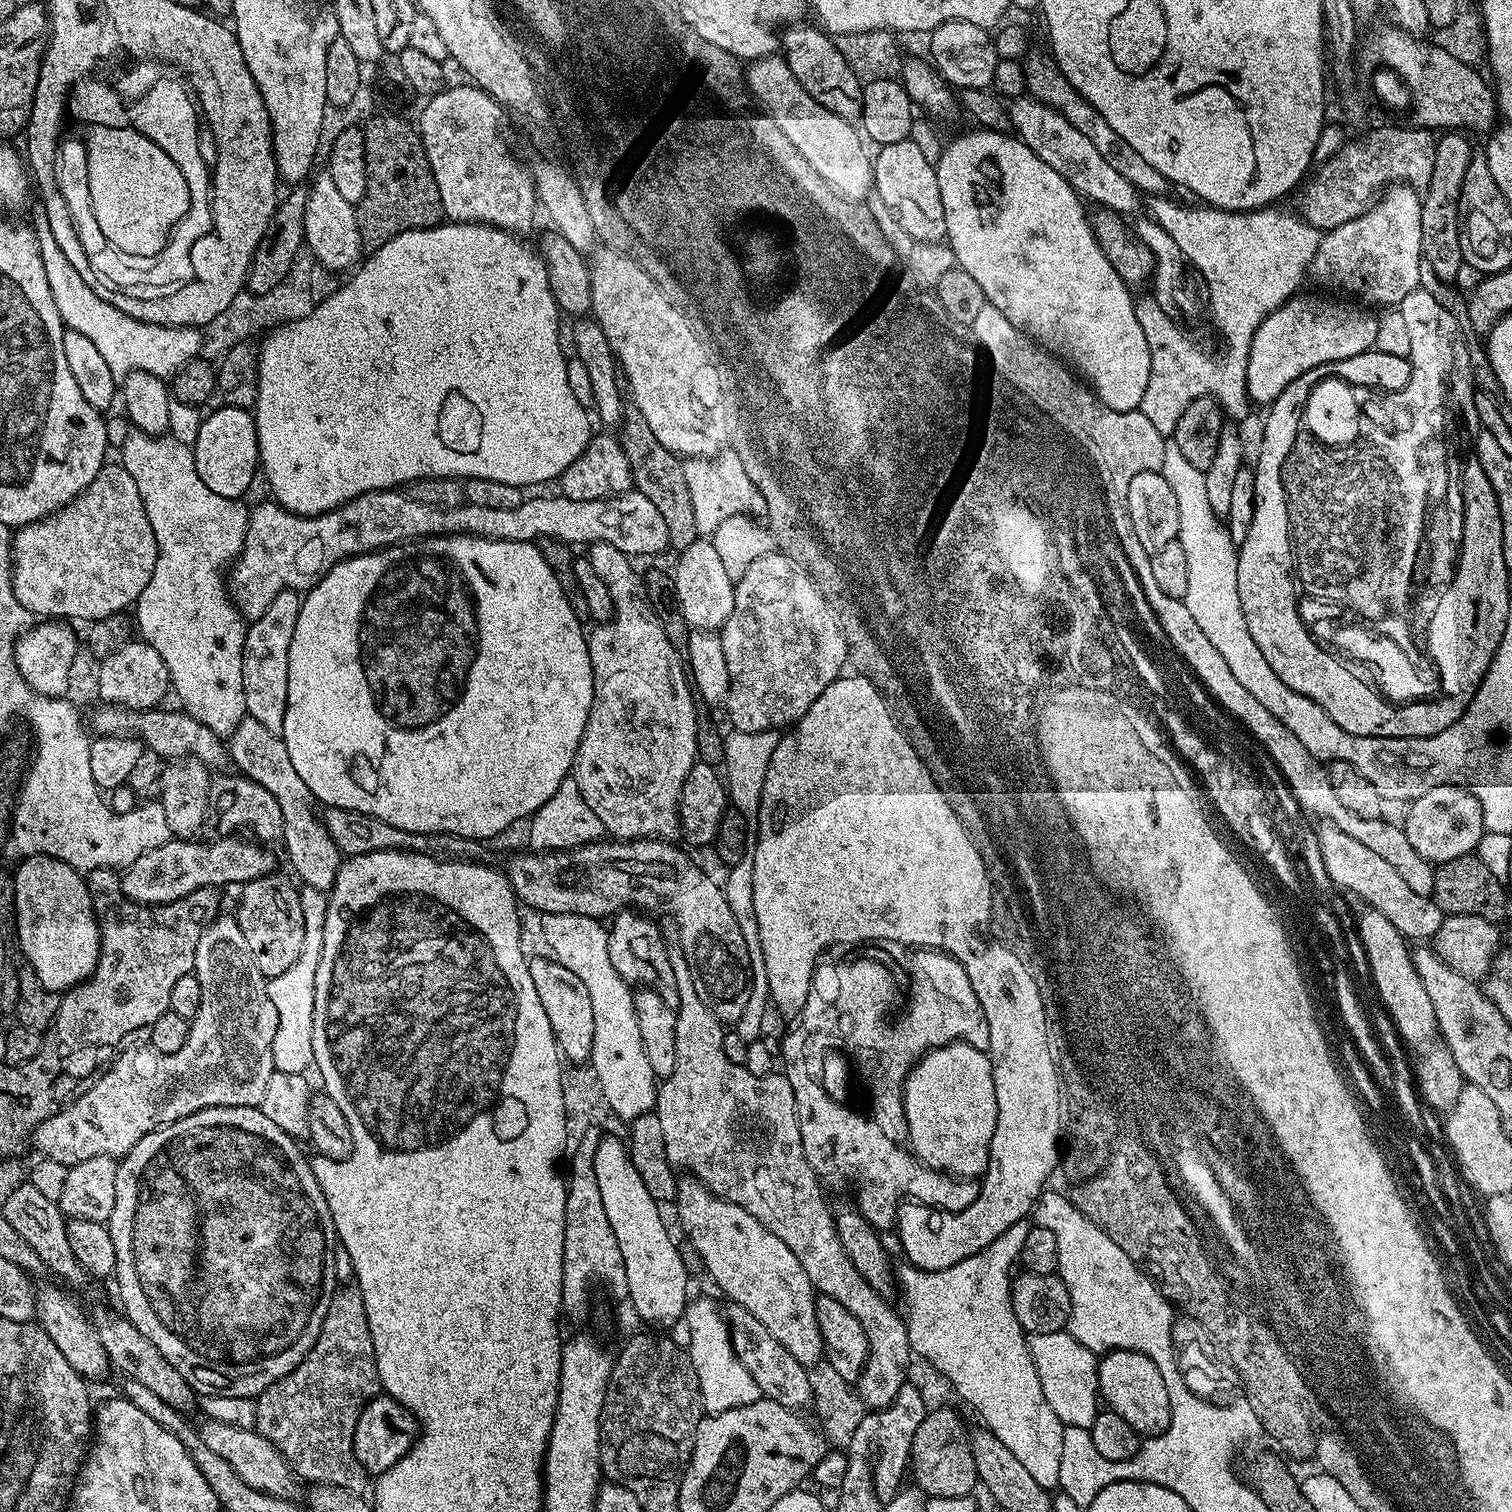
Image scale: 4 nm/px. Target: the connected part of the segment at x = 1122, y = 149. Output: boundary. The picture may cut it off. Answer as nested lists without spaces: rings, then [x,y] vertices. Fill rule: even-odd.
[[[1040,52],[1029,53],[1025,57],[1023,65],[1027,93],[1039,102],[1058,110],[1082,134],[1086,134],[1086,137],[1094,142],[1103,158],[1106,158],[1110,165],[1114,166],[1114,169],[1118,170],[1137,190],[1149,197],[1162,196],[1169,191],[1170,185],[1167,178],[1158,174],[1158,170],[1154,170],[1154,166],[1150,166],[1150,162],[1146,162],[1146,158],[1142,158],[1142,154],[1138,154],[1138,150],[1134,150],[1134,146],[1130,146],[1130,142],[1126,142],[1126,138],[1122,138],[1122,134],[1117,134],[1110,127],[1110,122],[1106,122],[1106,118],[1102,118],[1102,114],[1098,114],[1098,110],[1090,110],[1087,106],[1078,106],[1078,96],[1070,90],[1067,78],[1062,74],[1060,67],[1051,55]],[[1062,93],[1067,97],[1065,104],[1059,100]]]

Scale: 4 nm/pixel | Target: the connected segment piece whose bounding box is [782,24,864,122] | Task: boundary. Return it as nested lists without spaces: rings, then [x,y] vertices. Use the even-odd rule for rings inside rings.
[[[798,24],[789,27],[782,36],[782,55],[784,61],[794,70],[794,78],[826,110],[838,114],[838,118],[849,122],[856,122],[860,119],[862,110],[862,98],[864,97],[864,84],[855,76],[850,65],[842,54],[839,53],[835,41],[819,27]]]

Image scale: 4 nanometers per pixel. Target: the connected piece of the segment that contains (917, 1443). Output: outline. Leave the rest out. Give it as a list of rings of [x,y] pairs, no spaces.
[[[933,1407],[924,1415],[914,1434],[910,1474],[916,1478],[915,1485],[925,1497],[958,1498],[973,1495],[972,1487],[977,1487],[978,1481],[970,1428],[964,1425],[963,1418],[954,1409]]]

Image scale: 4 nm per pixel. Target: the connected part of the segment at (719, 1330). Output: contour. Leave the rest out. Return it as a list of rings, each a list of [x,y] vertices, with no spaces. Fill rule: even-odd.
[[[704,1296],[697,1300],[695,1297],[689,1303],[683,1319],[690,1324],[691,1339],[686,1351],[698,1374],[705,1413],[725,1412],[738,1406],[750,1406],[750,1402],[761,1400],[758,1382],[754,1382],[750,1370],[746,1370],[738,1354],[734,1354],[732,1336],[728,1333],[728,1322],[722,1308]]]

